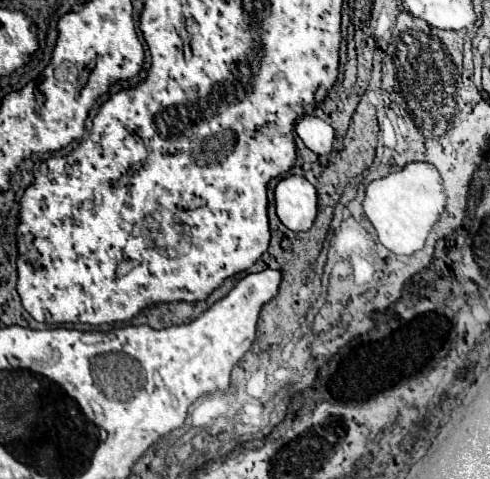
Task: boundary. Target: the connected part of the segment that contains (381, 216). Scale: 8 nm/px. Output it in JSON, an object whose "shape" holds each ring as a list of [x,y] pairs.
{"shape":[[[409,163],[403,171],[391,173],[383,179],[369,183],[367,191],[365,191],[365,201],[363,201],[363,211],[365,211],[367,219],[371,221],[371,225],[375,227],[379,241],[397,255],[411,255],[425,245],[427,233],[433,227],[433,223],[439,219],[439,215],[443,213],[443,207],[445,207],[445,191],[441,185],[441,177],[439,177],[437,169],[429,163]]]}

